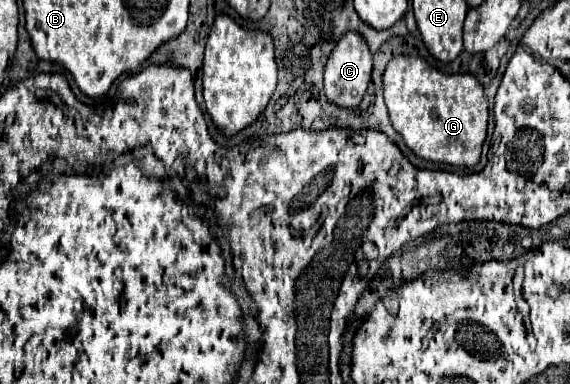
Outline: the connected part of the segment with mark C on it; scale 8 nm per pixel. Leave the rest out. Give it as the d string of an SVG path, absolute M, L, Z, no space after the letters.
M346 33L336 49L332 51L326 69L324 69L324 93L328 97L328 101L332 101L334 105L340 107L356 107L370 83L370 73L372 73L372 55L368 45L364 43L364 39L356 33Z

